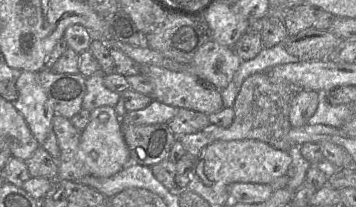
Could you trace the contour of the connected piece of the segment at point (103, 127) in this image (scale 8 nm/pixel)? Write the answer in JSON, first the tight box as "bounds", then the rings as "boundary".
{"bounds":[80,106,131,177],"boundary":[[[111,106],[98,107],[91,112],[89,123],[81,133],[80,147],[82,161],[89,170],[89,175],[94,177],[111,177],[131,162],[130,151],[122,132],[121,118]]]}

